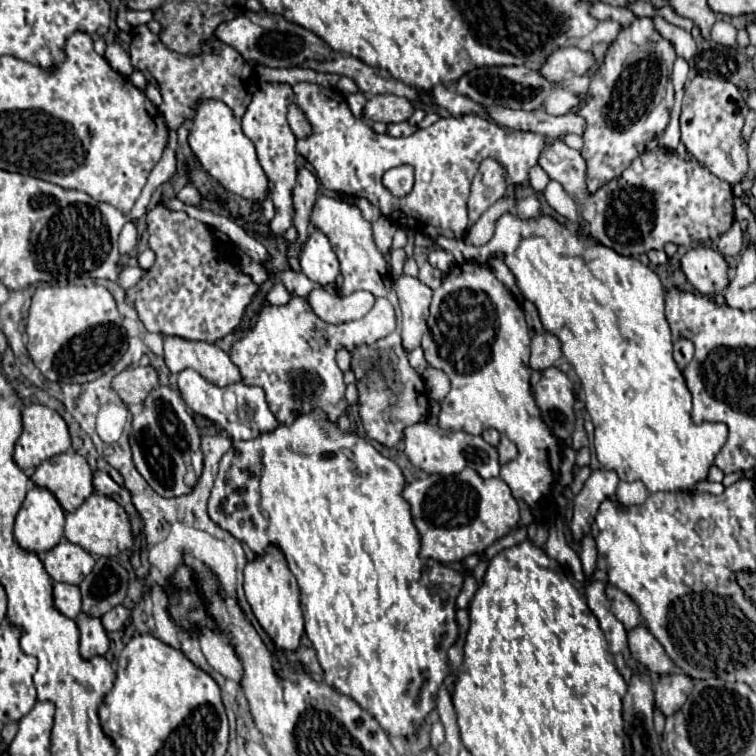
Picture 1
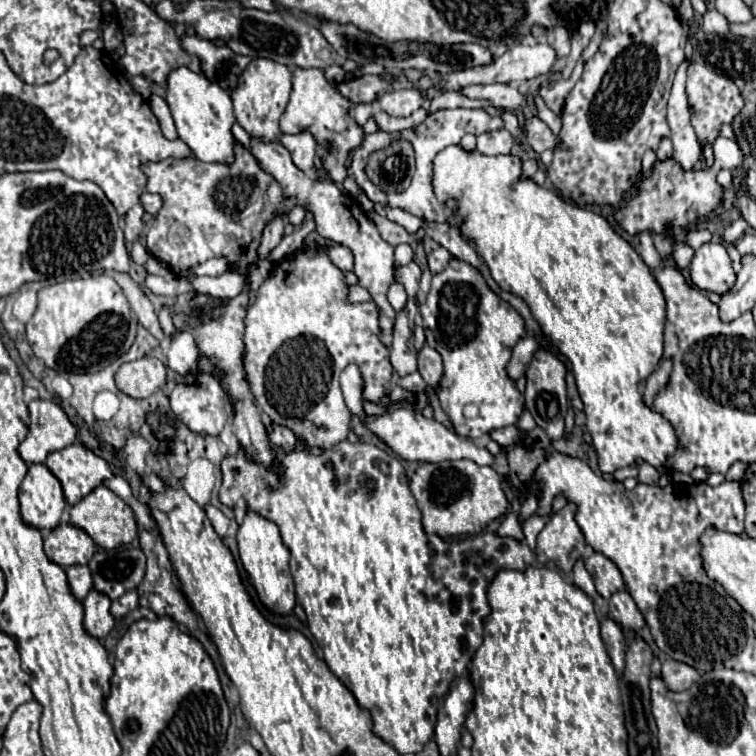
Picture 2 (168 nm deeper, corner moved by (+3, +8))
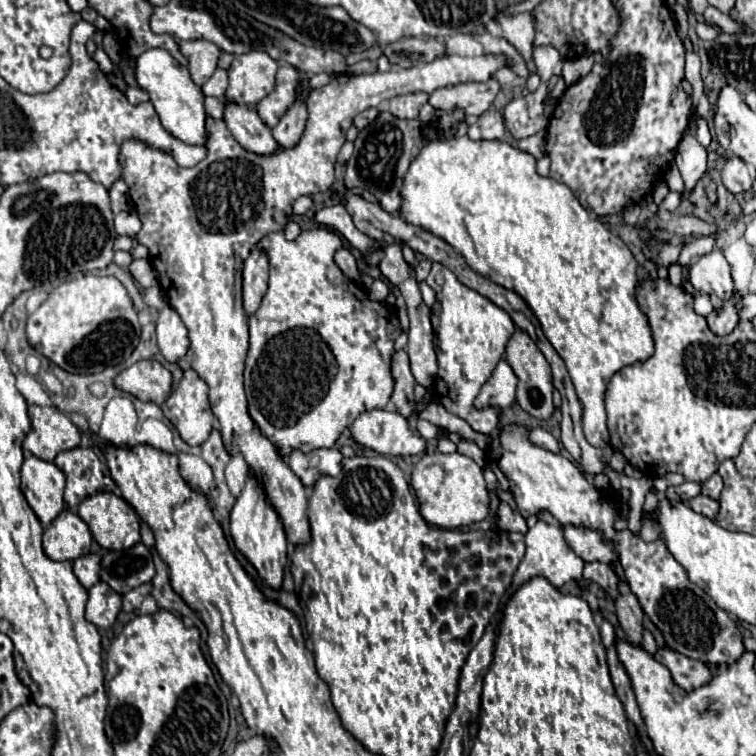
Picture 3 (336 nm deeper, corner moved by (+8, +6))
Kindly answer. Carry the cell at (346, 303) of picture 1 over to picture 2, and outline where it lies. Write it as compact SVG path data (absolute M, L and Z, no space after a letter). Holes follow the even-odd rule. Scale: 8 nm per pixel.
M350 285L346 301L348 303L364 303L364 301L370 301L370 293L360 285Z

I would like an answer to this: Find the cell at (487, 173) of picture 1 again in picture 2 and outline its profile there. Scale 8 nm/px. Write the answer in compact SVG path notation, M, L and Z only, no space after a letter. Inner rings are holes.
M506 129L478 135L478 153L482 155L510 155L514 141Z

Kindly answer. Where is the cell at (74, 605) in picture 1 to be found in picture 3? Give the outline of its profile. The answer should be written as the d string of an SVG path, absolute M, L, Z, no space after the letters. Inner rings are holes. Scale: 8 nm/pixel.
M87 553L85 557L79 557L77 561L73 561L73 571L81 581L81 585L87 589L99 581L97 569L101 569L101 555L97 553Z

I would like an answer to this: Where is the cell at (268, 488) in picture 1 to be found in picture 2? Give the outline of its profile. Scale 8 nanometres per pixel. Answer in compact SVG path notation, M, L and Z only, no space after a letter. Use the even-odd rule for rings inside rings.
M298 437L298 443L294 445L292 451L282 451L280 447L276 447L276 453L278 453L278 457L276 457L278 469L274 465L262 467L262 463L254 463L254 459L250 459L250 455L246 455L246 451L242 451L242 447L238 447L234 455L226 455L226 459L222 459L222 465L220 465L222 485L218 491L218 499L222 505L226 505L230 509L236 509L238 501L244 499L244 505L248 511L254 511L254 513L262 515L264 519L278 525L282 541L292 553L290 573L292 573L294 585L296 585L296 599L302 605L302 609L306 611L310 633L322 647L324 661L326 661L328 669L352 691L356 701L372 713L376 735L380 735L384 741L394 745L396 751L400 751L400 753L418 753L426 745L426 741L434 735L436 713L438 713L438 707L442 705L442 699L448 693L450 679L454 675L460 675L468 667L468 661L472 661L474 651L482 645L482 639L484 639L482 619L490 613L490 607L486 601L488 583L500 569L520 569L520 571L526 569L534 559L534 553L530 551L530 547L526 543L520 543L510 537L498 537L494 533L482 533L476 537L450 541L450 543L446 543L440 537L436 539L436 537L426 535L422 529L416 499L412 497L412 493L408 489L408 479L406 479L404 467L400 465L400 461L396 457L388 455L386 451L378 449L376 445L362 443L362 441L358 441L358 443L342 441L342 443L334 445L332 449L324 449L320 455L314 455L310 451L310 445Z

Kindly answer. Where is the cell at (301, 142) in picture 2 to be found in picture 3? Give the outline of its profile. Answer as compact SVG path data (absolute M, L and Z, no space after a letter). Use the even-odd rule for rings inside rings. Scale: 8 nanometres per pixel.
M299 83L295 89L295 103L285 111L285 115L281 117L281 121L273 127L273 137L281 147L293 147L305 127L307 121L307 109L305 109L305 97L307 97L307 89L305 83Z

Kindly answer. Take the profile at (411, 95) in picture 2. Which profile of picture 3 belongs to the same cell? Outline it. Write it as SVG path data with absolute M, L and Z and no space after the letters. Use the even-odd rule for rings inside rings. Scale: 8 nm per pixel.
M409 93L409 95L393 97L387 103L387 109L399 119L417 119L421 105L425 105L427 101L429 101L427 93Z

